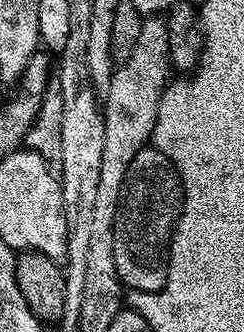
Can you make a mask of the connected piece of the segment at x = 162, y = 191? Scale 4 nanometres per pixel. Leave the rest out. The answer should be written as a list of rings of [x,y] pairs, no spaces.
[[[146,146],[130,162],[114,222],[114,262],[120,283],[134,292],[158,292],[168,280],[172,233],[182,216],[184,185],[176,167],[155,146]]]

